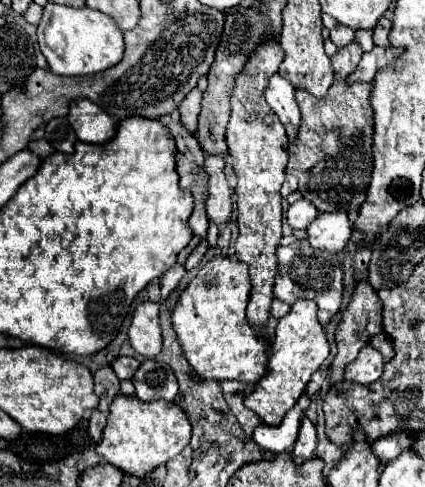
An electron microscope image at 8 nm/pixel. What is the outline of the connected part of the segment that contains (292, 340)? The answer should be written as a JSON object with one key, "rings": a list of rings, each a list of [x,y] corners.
{"rings":[[[298,300],[292,310],[278,320],[268,374],[256,384],[258,388],[254,388],[254,392],[244,398],[244,406],[256,412],[268,426],[278,426],[282,422],[284,414],[298,402],[300,394],[306,390],[310,376],[330,354],[326,334],[316,318],[316,310],[318,306],[314,300]]]}

